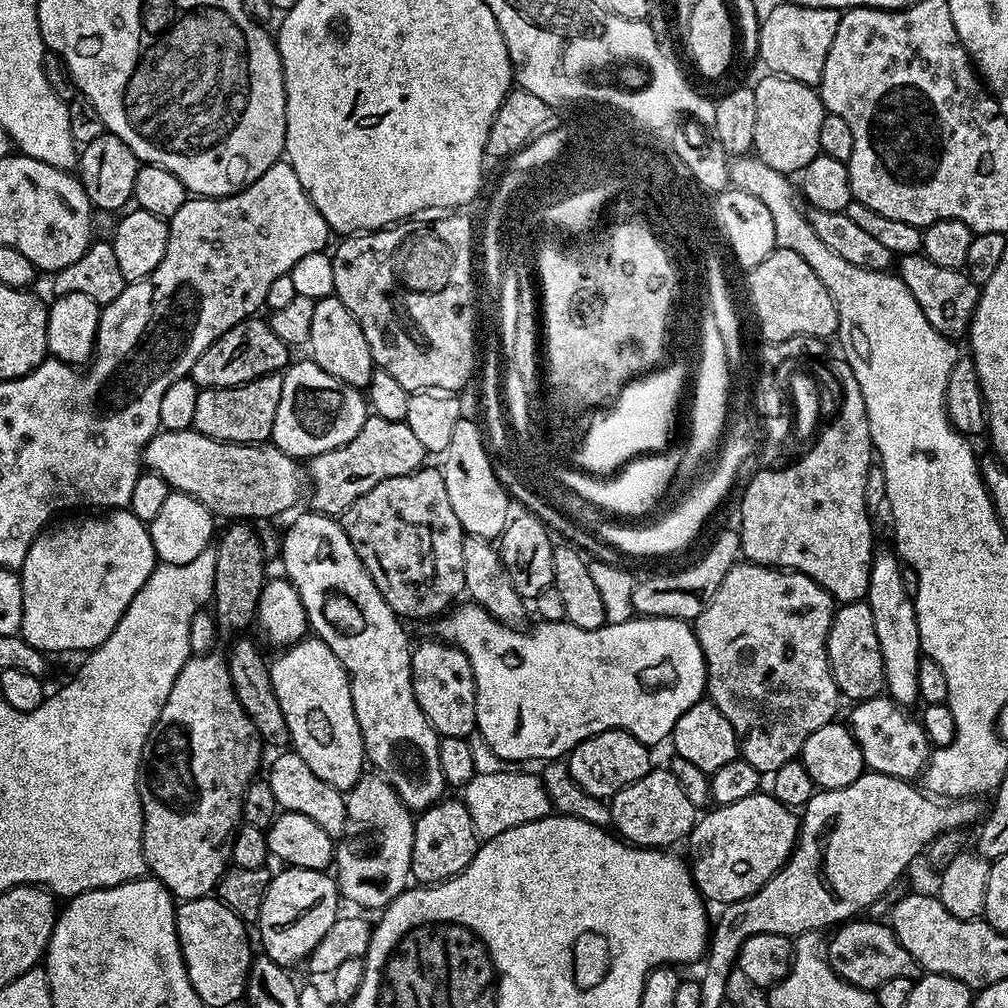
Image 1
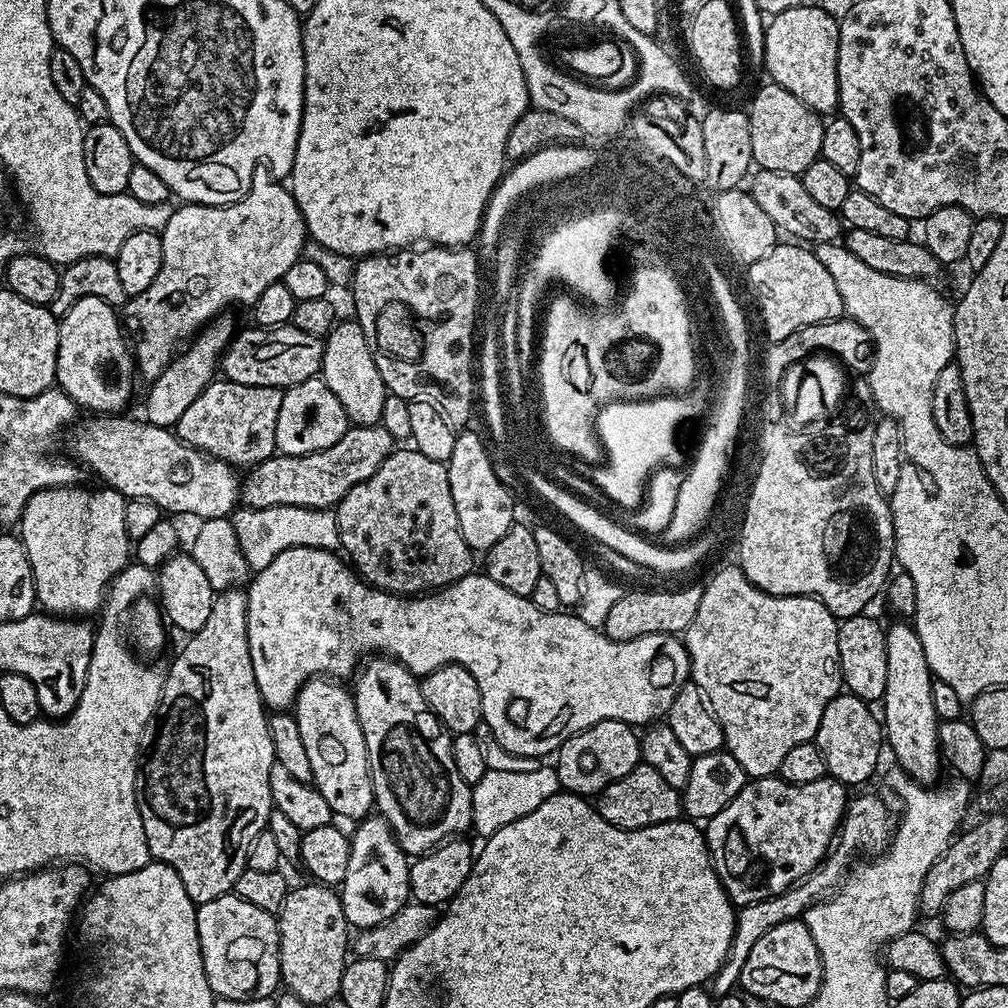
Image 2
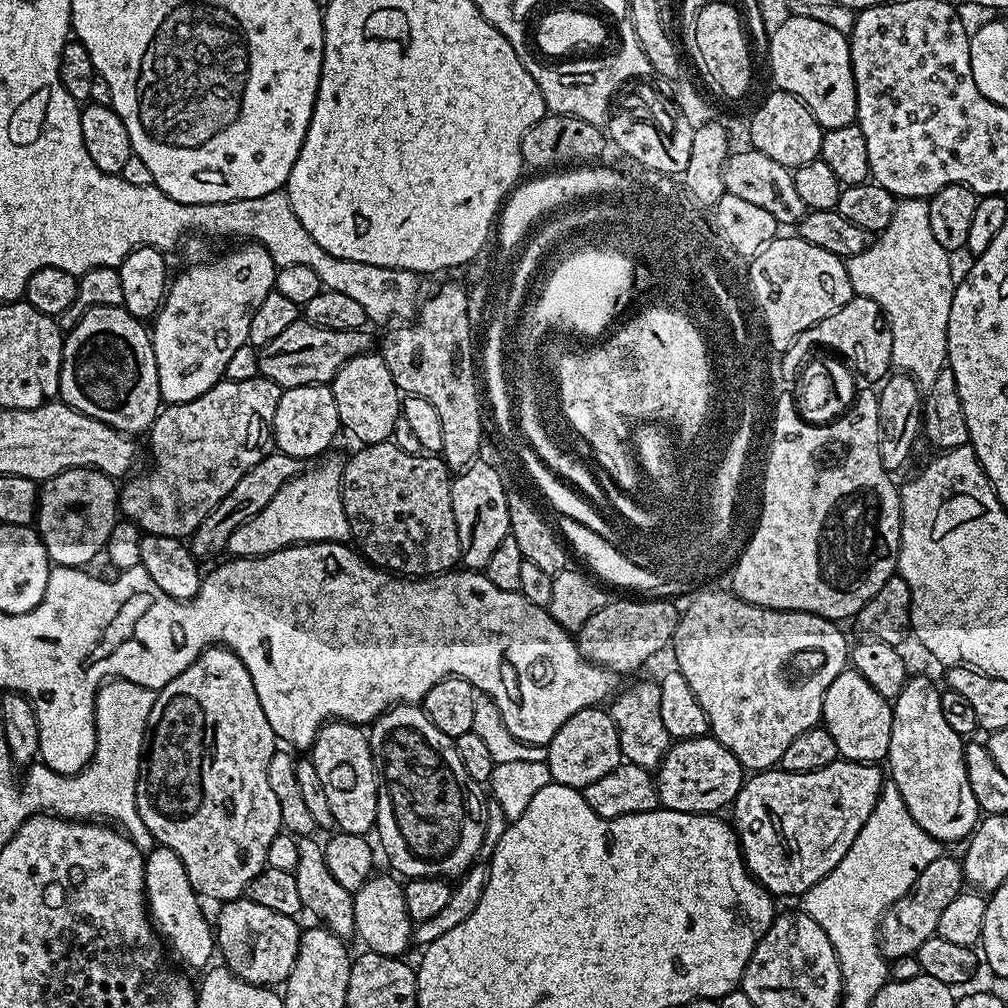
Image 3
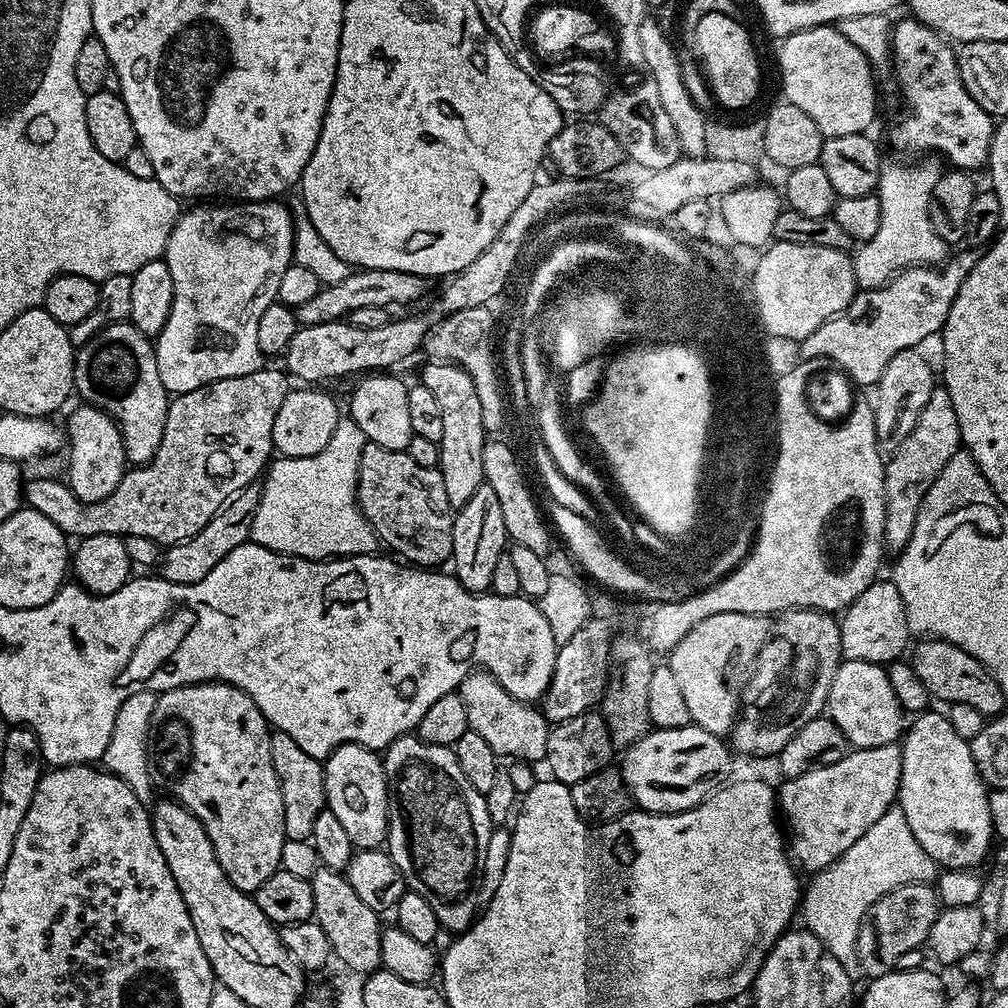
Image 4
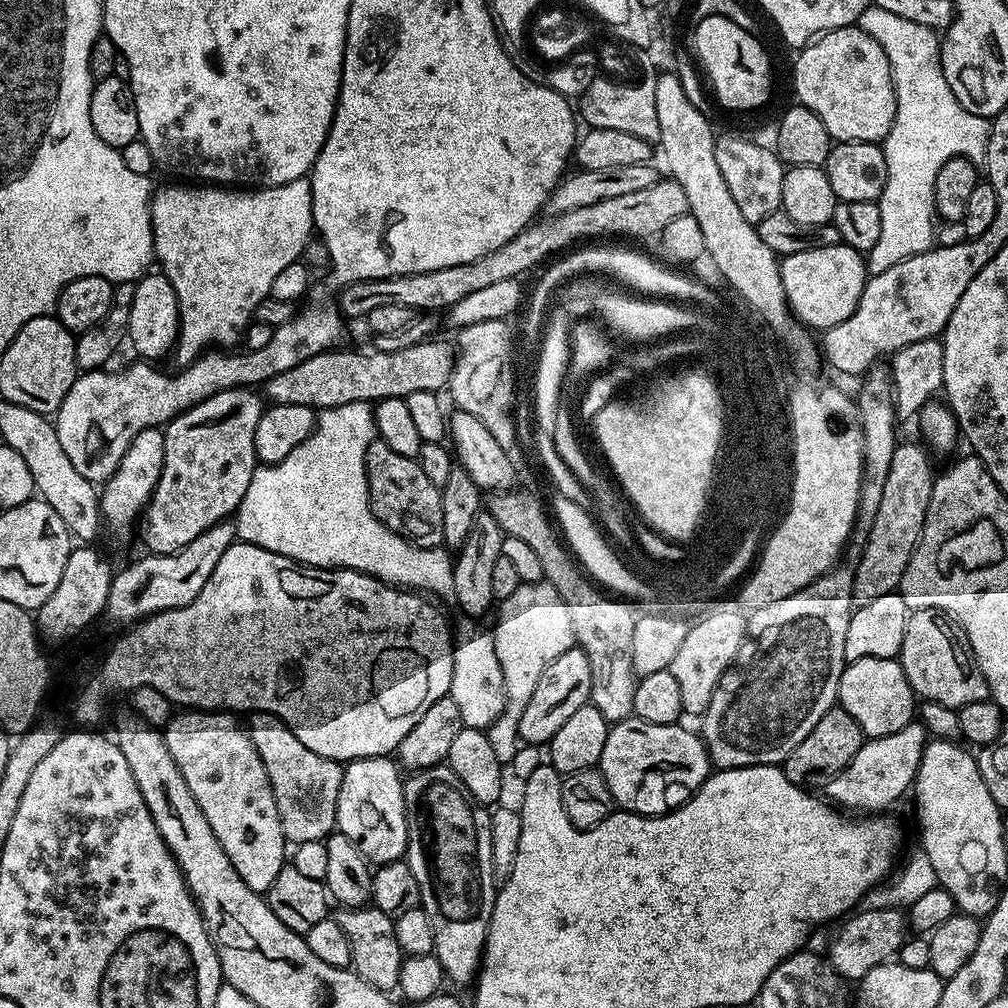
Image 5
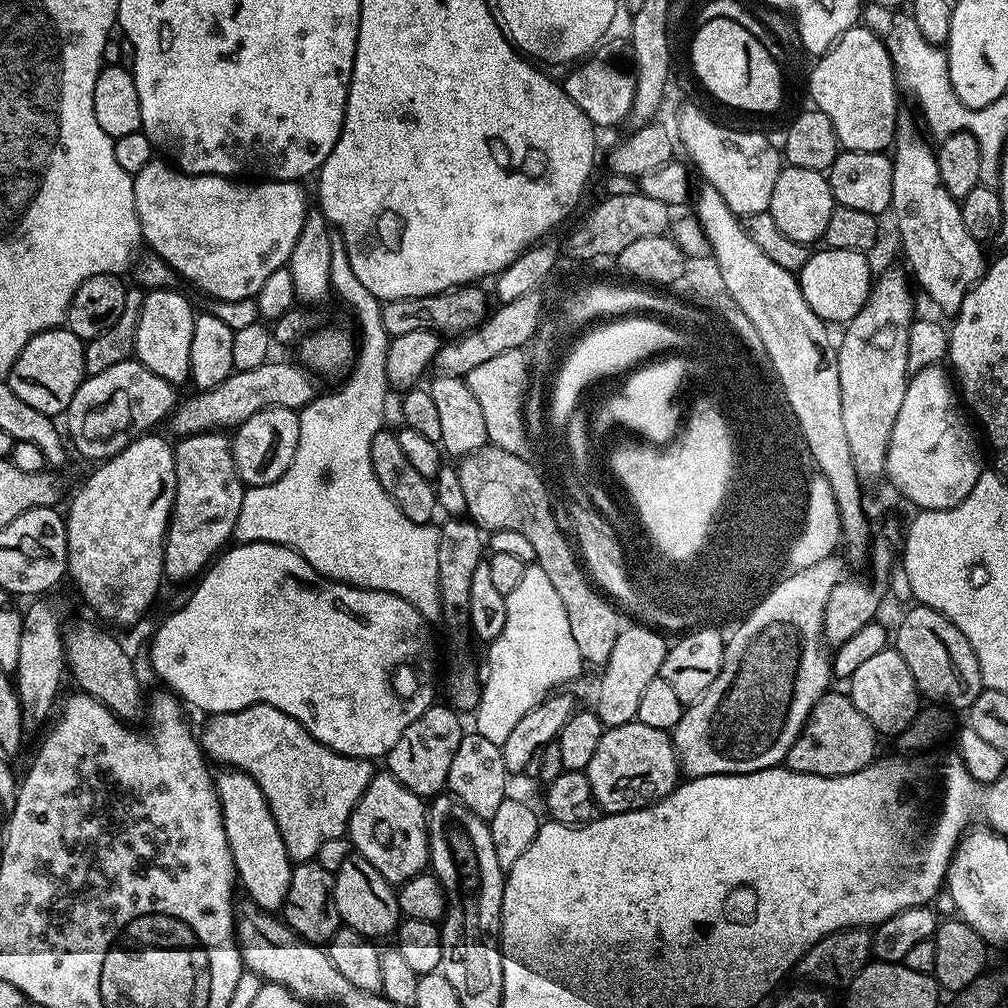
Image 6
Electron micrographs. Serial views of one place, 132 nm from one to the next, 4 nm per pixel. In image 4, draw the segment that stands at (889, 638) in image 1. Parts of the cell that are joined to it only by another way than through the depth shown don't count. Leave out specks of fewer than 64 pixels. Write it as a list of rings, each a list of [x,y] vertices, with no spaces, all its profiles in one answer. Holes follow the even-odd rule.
[[[925,710],[902,736],[902,778],[898,807],[918,838],[918,846],[944,870],[972,870],[994,845],[990,822],[989,785],[980,777],[973,745],[950,726],[943,711]]]

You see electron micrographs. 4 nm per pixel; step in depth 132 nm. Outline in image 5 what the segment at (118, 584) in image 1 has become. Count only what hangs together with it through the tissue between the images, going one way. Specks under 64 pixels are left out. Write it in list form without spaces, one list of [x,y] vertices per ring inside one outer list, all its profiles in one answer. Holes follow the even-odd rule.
[[[332,266],[325,272],[324,277],[309,287],[307,302],[302,306],[305,307],[301,311],[299,309],[292,316],[290,322],[272,329],[272,340],[266,342],[266,346],[262,346],[262,350],[243,350],[244,352],[236,352],[240,350],[209,350],[198,357],[194,363],[181,367],[177,376],[163,376],[160,372],[148,372],[149,365],[144,362],[136,362],[140,364],[132,364],[129,368],[122,369],[121,372],[97,370],[77,375],[66,398],[62,398],[62,406],[54,414],[58,442],[62,442],[62,450],[66,450],[66,455],[70,457],[70,463],[73,464],[74,470],[78,470],[78,474],[82,474],[82,478],[86,478],[91,484],[103,485],[115,474],[130,442],[142,430],[167,425],[168,421],[175,418],[180,412],[186,411],[187,408],[193,408],[198,402],[202,402],[222,390],[262,386],[274,374],[282,374],[283,371],[293,369],[294,366],[298,366],[299,362],[304,362],[317,353],[337,347],[344,332],[342,324],[344,318],[335,302],[340,292],[346,286],[352,285],[354,280],[348,276],[340,276],[340,271]]]

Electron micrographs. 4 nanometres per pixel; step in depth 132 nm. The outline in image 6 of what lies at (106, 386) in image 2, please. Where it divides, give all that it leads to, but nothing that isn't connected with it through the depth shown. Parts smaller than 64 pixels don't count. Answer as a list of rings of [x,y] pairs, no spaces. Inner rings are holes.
[[[156,434],[131,440],[117,456],[109,456],[84,480],[76,497],[68,504],[68,571],[80,596],[112,624],[136,624],[156,600],[164,575],[164,535],[172,517],[176,493],[176,454],[173,445]]]

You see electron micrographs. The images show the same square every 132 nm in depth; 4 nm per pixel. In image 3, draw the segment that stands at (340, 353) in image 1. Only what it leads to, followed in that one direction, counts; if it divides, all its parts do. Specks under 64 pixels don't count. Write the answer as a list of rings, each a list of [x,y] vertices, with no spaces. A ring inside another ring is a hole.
[[[369,350],[346,361],[333,377],[330,387],[338,406],[340,427],[361,445],[382,444],[393,439],[396,423],[402,418],[402,393],[383,356]]]

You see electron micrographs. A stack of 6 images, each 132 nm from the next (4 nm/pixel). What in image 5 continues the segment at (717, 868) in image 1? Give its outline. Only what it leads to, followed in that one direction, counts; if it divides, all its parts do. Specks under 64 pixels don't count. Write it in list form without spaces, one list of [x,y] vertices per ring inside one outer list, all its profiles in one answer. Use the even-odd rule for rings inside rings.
[[[919,722],[902,726],[902,730],[897,730],[895,734],[865,739],[858,754],[850,758],[848,765],[837,776],[828,777],[823,785],[823,795],[833,805],[844,810],[857,808],[855,811],[860,814],[869,810],[888,810],[907,788],[909,791],[915,785],[918,766],[922,762],[924,747],[929,739],[928,731]]]

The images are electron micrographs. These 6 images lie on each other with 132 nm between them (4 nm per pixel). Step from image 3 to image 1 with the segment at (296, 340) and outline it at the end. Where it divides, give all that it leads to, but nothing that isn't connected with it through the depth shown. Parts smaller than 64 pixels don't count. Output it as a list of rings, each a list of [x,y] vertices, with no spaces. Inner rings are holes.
[[[256,316],[249,317],[231,327],[226,334],[218,337],[203,352],[198,362],[192,367],[190,378],[201,389],[233,388],[236,385],[256,380],[258,377],[283,371],[290,362],[288,352],[290,352],[289,345],[274,334],[265,319]]]

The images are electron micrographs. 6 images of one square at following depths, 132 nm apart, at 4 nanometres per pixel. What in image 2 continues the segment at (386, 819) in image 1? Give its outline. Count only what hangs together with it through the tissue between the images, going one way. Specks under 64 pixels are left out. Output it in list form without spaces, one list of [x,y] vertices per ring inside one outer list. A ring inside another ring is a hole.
[[[369,814],[355,825],[356,833],[351,833],[352,849],[350,850],[350,866],[346,870],[344,883],[339,885],[338,895],[342,902],[344,917],[353,929],[373,928],[386,918],[394,918],[394,914],[403,904],[409,903],[410,893],[408,891],[408,866],[409,857],[400,849],[400,843],[396,840],[391,826],[379,814]]]

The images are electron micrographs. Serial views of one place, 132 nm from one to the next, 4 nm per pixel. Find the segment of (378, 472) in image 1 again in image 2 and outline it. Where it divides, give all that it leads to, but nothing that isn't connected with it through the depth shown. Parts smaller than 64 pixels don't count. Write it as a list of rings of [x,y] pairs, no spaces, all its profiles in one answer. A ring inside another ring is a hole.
[[[380,423],[350,426],[334,446],[321,452],[305,456],[274,454],[270,459],[252,465],[243,477],[240,500],[250,508],[298,506],[332,510],[347,492],[358,486],[358,482],[366,482],[393,450],[392,435]]]

